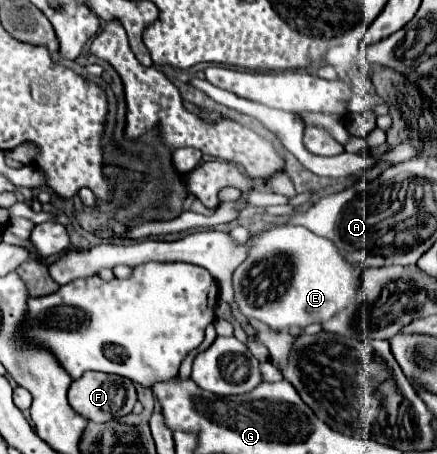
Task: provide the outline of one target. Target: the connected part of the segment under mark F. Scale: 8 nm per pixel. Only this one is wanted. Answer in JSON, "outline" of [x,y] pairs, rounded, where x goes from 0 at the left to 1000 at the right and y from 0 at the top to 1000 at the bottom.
{"outline":[[[199,817],[199,822],[190,822],[181,835],[172,835],[162,844],[162,852],[158,852],[158,888],[195,923],[217,927],[217,932],[245,932],[249,923],[295,914],[304,892],[314,888],[314,866],[309,866],[309,848],[295,844],[295,835],[286,835],[286,830]]]}

